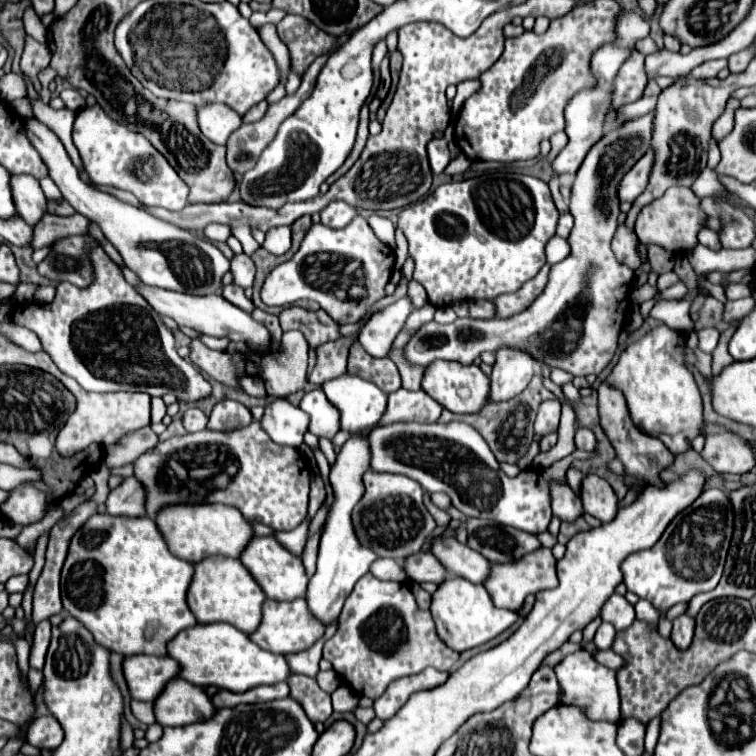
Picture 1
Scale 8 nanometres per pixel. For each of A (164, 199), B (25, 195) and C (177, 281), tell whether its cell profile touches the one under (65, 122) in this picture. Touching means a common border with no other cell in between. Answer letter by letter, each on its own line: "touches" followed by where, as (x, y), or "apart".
A: touches (77, 148)
B: apart
C: touches (65, 150)

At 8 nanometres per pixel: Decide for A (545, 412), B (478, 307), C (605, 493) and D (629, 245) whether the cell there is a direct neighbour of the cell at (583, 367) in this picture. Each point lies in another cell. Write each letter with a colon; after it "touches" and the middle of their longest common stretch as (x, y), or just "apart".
A: apart
B: touches (481, 319)
C: apart
D: touches (615, 255)

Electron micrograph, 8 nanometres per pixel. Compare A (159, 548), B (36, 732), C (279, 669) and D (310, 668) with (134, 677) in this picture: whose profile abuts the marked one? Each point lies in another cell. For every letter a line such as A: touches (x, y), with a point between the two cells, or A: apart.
A: touches (145, 654)
B: apart
C: touches (177, 662)
D: apart

